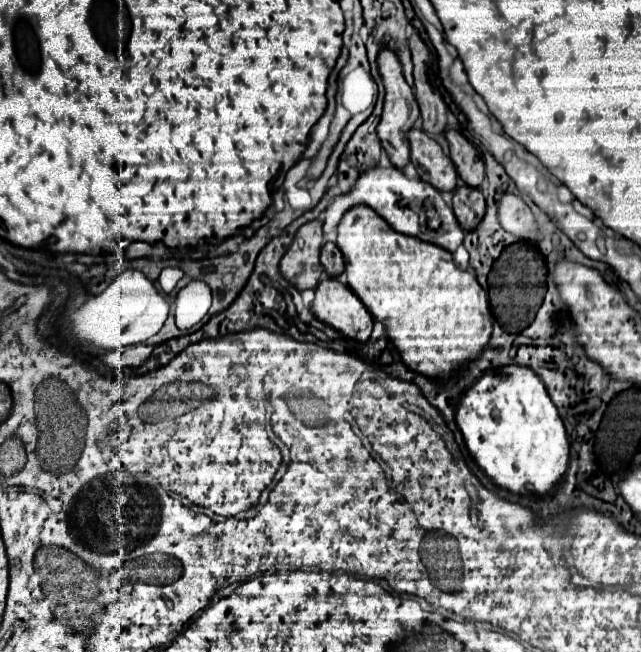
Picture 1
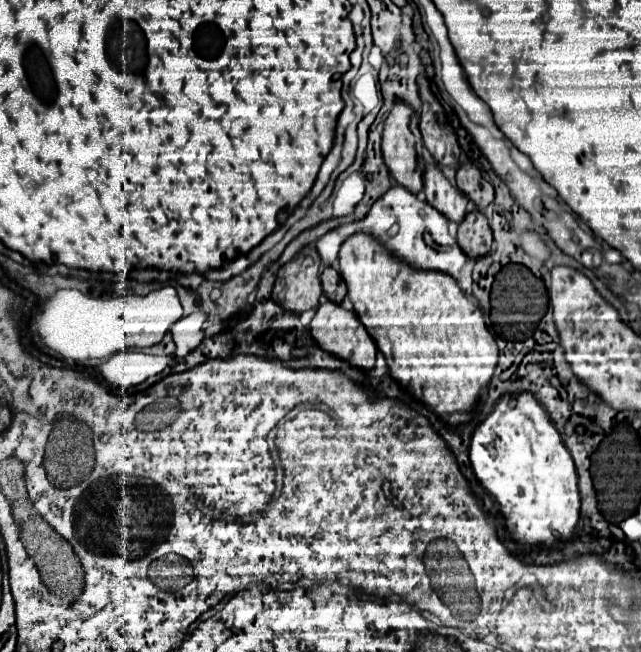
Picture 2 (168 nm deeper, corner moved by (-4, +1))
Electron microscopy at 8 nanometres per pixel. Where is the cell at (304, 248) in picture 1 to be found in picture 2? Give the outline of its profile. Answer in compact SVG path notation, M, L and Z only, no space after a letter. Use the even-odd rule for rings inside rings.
M306 245L292 261L278 269L276 277L284 285L284 309L302 313L310 307L318 307L320 297L324 293L318 277L320 265L322 261L316 247Z

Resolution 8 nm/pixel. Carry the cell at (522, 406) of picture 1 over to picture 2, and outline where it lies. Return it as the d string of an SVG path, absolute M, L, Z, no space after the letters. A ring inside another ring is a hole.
M530 391L514 393L508 399L504 395L496 401L490 415L486 415L486 419L478 423L472 433L470 463L482 487L498 501L500 511L506 519L506 529L516 541L526 545L556 547L560 541L568 541L572 537L580 515L578 475L574 469L574 461L562 441L562 435L552 423L550 413Z

